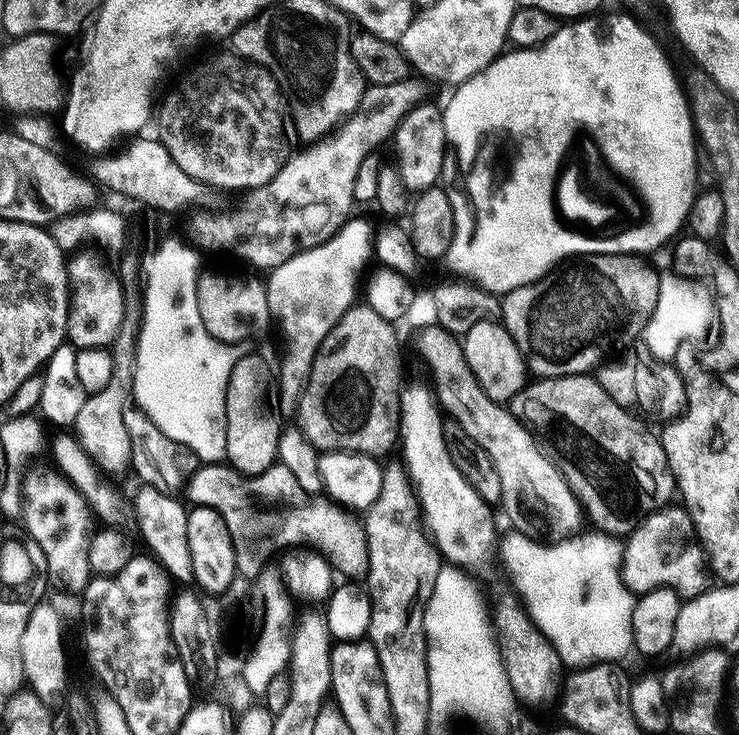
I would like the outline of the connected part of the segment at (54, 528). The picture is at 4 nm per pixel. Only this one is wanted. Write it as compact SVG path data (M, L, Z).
M29 467L22 476L22 519L28 531L26 536L45 555L47 579L68 592L80 594L94 575L88 557L94 517L84 495L59 470L47 467Z

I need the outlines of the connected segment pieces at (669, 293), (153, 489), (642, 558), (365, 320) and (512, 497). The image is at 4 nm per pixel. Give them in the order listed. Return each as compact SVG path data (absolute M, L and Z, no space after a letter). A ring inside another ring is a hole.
M676 272L663 273L660 277L658 305L642 333L645 351L664 363L669 363L674 360L680 345L692 332L706 335L711 326L713 329L716 319L715 295L707 283Z
M151 482L144 485L136 492L136 497L131 497L132 516L140 536L149 553L157 560L173 581L188 586L193 583L192 567L190 566L190 542L186 542L186 518L188 508L183 499L177 498L173 493ZM184 503L184 504L183 504Z
M665 506L659 512L651 512L635 530L628 533L622 571L624 584L633 594L655 588L672 588L682 598L691 598L709 587L710 569L704 548L696 537L690 514L683 506Z
M353 306L349 308L348 312L345 313L343 317L341 317L340 321L336 325L333 326L333 329L330 330L330 334L326 334L326 338L322 342L322 346L318 350L318 354L314 358L314 366L310 370L310 378L306 382L306 386L304 387L304 393L300 396L300 406L298 409L298 417L300 416L300 421L298 421L298 427L301 432L304 433L304 436L308 439L308 441L313 444L317 450L320 452L361 452L362 454L366 454L367 456L375 456L377 458L384 458L384 455L387 454L388 451L391 450L392 447L397 447L398 437L400 435L400 394L402 391L402 383L400 384L400 379L403 378L404 372L400 369L400 340L396 337L396 332L394 329L393 321L387 320L386 318L382 318L382 314L378 314L373 308L367 306Z
M431 326L424 328L416 336L416 352L420 355L422 363L428 367L428 372L432 375L434 389L434 399L442 409L443 415L449 420L458 422L482 450L494 462L494 471L498 474L498 486L500 487L499 507L504 508L508 515L508 520L512 523L511 527L515 531L521 532L524 536L533 538L567 538L581 531L582 509L576 500L576 495L570 490L570 486L562 478L560 471L554 466L554 462L547 454L540 449L528 427L520 420L514 418L511 407L503 404L494 403L478 386L478 378L470 370L470 366L464 357L464 345L453 333L447 332L442 327Z

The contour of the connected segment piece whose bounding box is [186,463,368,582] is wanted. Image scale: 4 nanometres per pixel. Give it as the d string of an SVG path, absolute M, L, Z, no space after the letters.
M205 463L197 467L188 480L187 492L187 499L192 499L193 505L213 508L222 514L226 530L230 530L230 542L234 542L236 571L248 582L256 579L279 548L292 550L297 546L307 546L321 554L339 575L340 572L344 575L341 577L368 575L368 539L363 523L336 501L300 491L294 474L269 470L260 476L245 478L238 472L226 470L223 463Z

